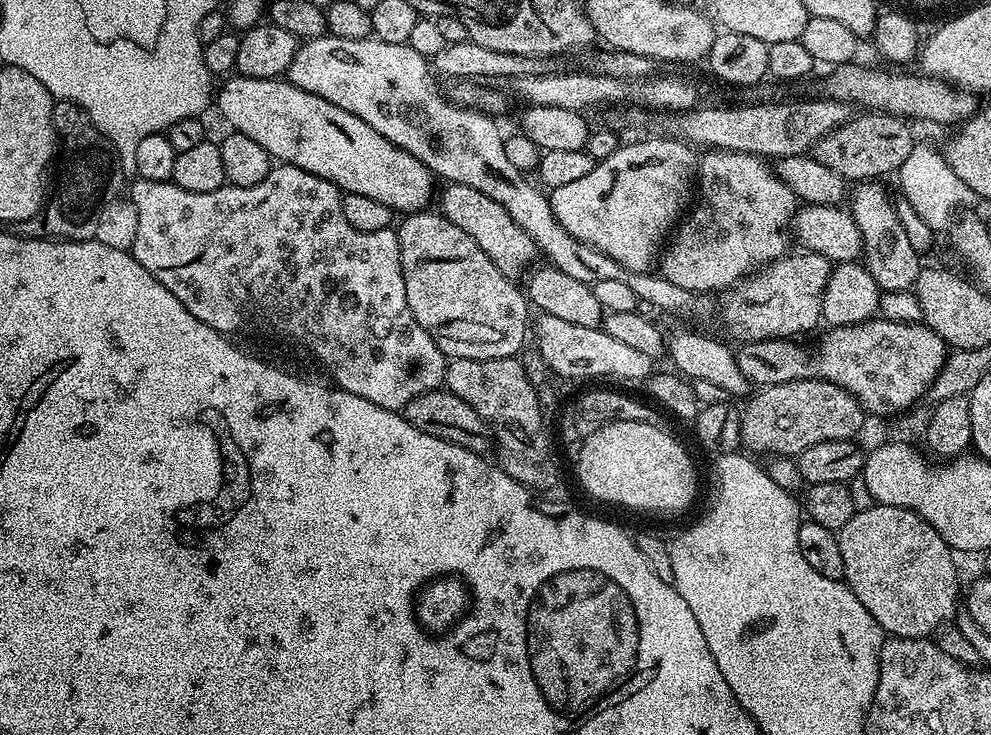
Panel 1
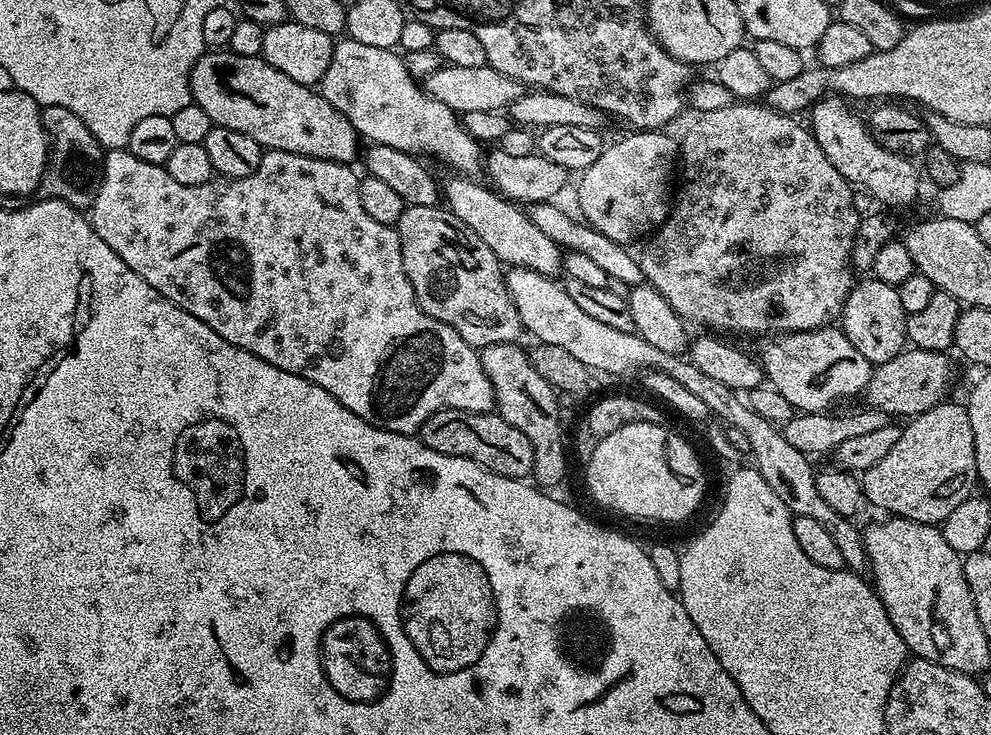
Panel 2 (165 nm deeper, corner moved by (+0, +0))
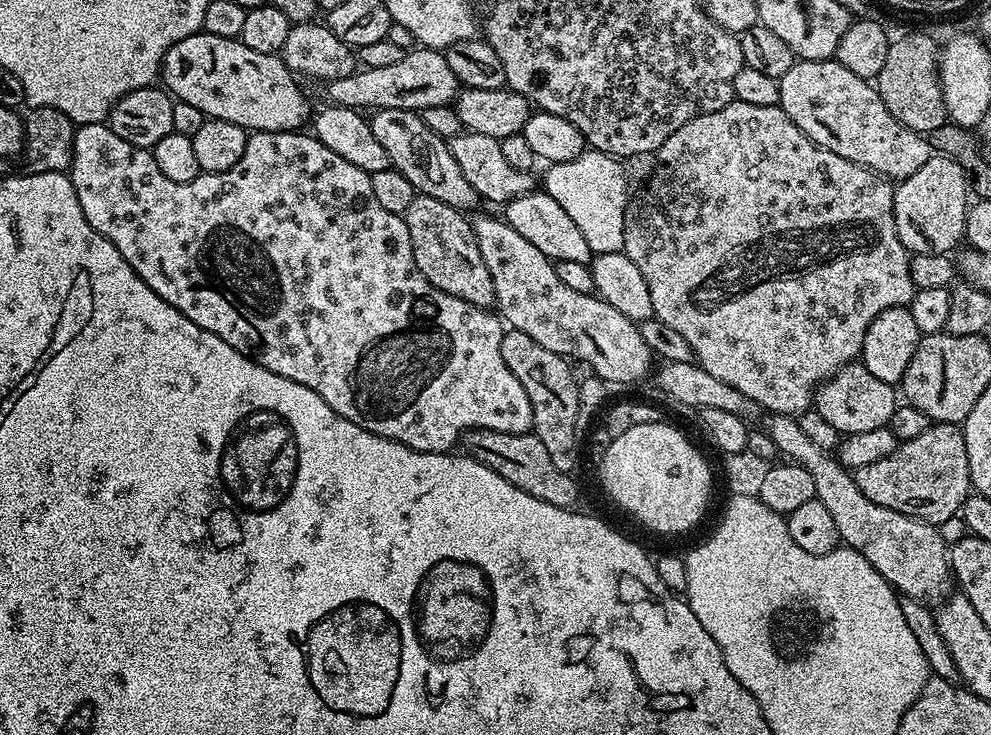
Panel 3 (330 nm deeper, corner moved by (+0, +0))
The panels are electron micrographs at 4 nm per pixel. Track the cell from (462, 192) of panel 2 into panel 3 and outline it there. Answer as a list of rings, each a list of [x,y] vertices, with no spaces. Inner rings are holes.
[[[378,108],[371,113],[370,123],[374,130],[374,138],[378,138],[382,150],[386,150],[386,158],[391,167],[398,169],[402,178],[410,181],[410,186],[421,196],[438,198],[438,202],[446,202],[446,206],[469,210],[481,203],[481,198],[466,182],[466,174],[454,162],[454,154],[450,154],[448,141],[443,140],[430,126],[422,122],[420,113],[410,110],[394,110]]]

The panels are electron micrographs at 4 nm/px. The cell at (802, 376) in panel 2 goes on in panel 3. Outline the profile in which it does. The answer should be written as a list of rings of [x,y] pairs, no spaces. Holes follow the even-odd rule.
[[[853,362],[839,368],[814,392],[814,411],[822,414],[822,418],[826,418],[826,422],[830,422],[836,432],[849,436],[891,425],[896,407],[897,389],[882,382],[882,378],[874,378],[874,374],[870,374],[862,362]]]

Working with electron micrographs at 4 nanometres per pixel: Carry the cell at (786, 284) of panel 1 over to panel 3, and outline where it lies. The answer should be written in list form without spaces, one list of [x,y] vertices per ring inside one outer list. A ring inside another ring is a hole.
[[[933,154],[930,162],[922,166],[910,178],[899,181],[894,188],[894,226],[898,230],[898,242],[904,249],[917,256],[922,254],[948,254],[956,243],[964,240],[964,223],[970,203],[970,185],[962,166],[948,156]]]

